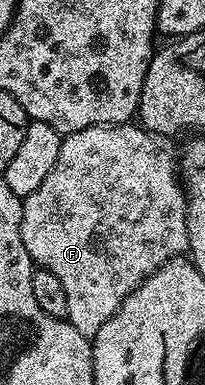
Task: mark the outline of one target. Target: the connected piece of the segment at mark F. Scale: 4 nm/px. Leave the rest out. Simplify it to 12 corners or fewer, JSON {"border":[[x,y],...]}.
{"border":[[135,122],[63,136],[22,245],[93,336],[188,250],[178,163]]}

